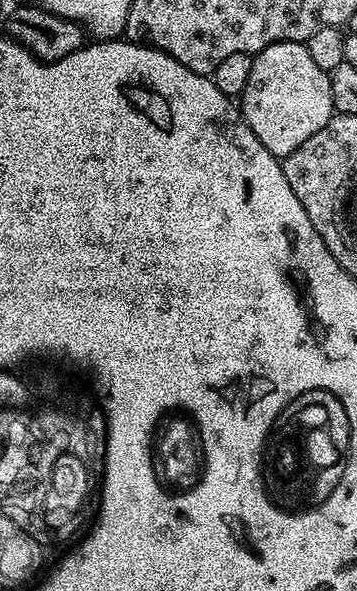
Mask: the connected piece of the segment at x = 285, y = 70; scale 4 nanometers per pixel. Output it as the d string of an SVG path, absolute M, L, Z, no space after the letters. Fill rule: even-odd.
M277 42L274 50L274 147L279 152L294 150L294 130L306 130L316 136L324 124L334 117L330 76L308 56L308 48L300 42Z

